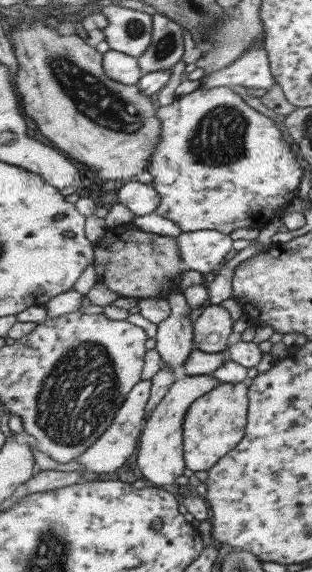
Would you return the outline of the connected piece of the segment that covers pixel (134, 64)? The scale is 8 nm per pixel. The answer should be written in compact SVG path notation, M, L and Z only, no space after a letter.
M114 50L104 54L103 69L105 69L107 77L127 85L138 84L144 77L137 58Z

